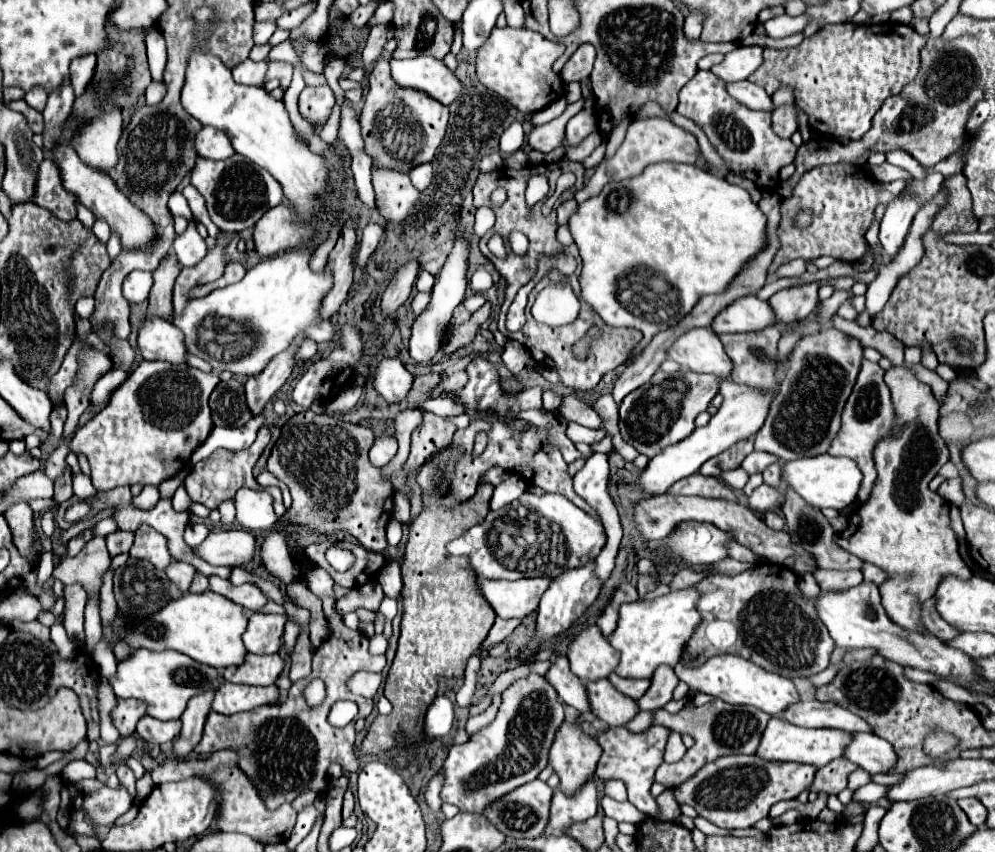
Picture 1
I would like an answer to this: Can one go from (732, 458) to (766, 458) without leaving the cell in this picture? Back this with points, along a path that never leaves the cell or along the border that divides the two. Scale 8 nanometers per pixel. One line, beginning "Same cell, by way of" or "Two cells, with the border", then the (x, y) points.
Two cells, with the border (741, 466), (742, 461), (744, 461), (744, 459), (754, 450)

